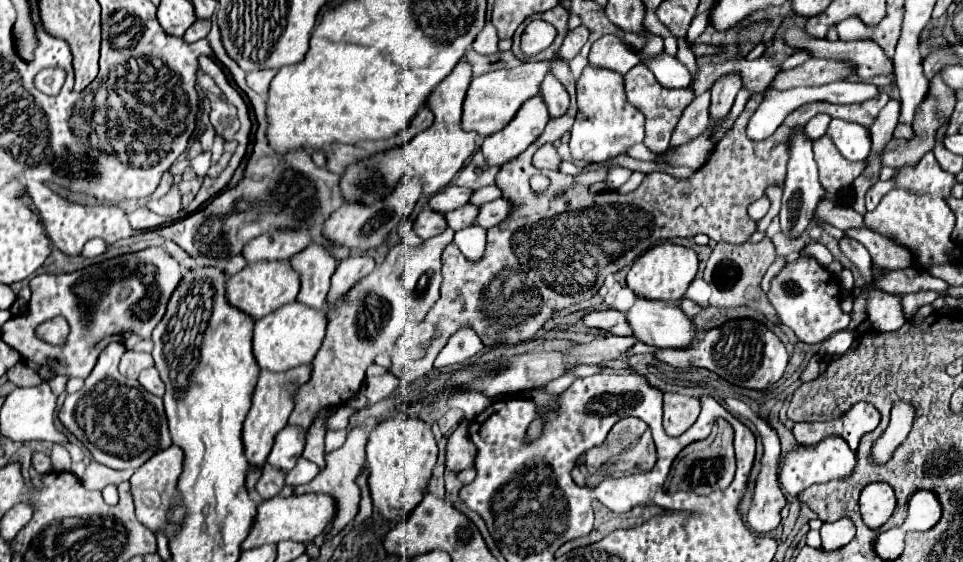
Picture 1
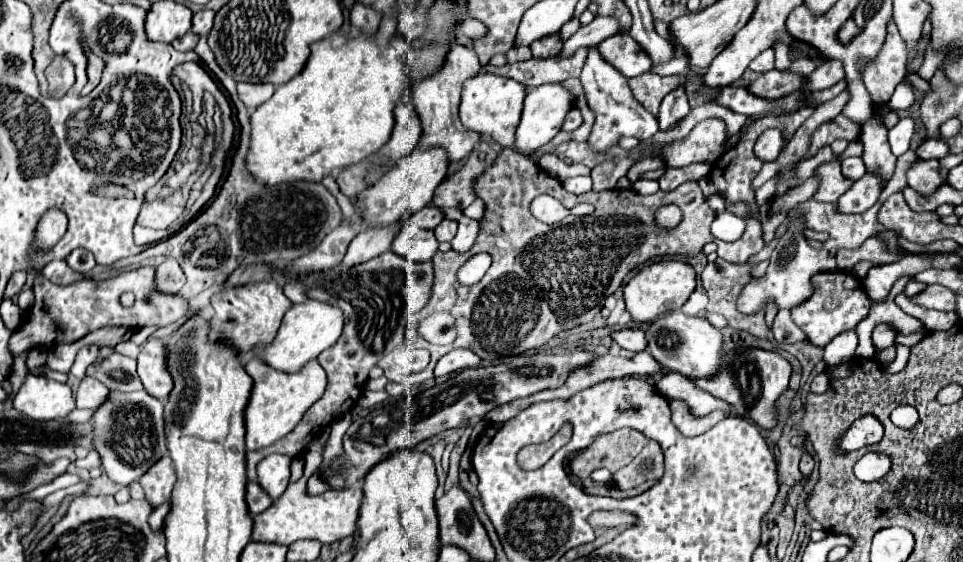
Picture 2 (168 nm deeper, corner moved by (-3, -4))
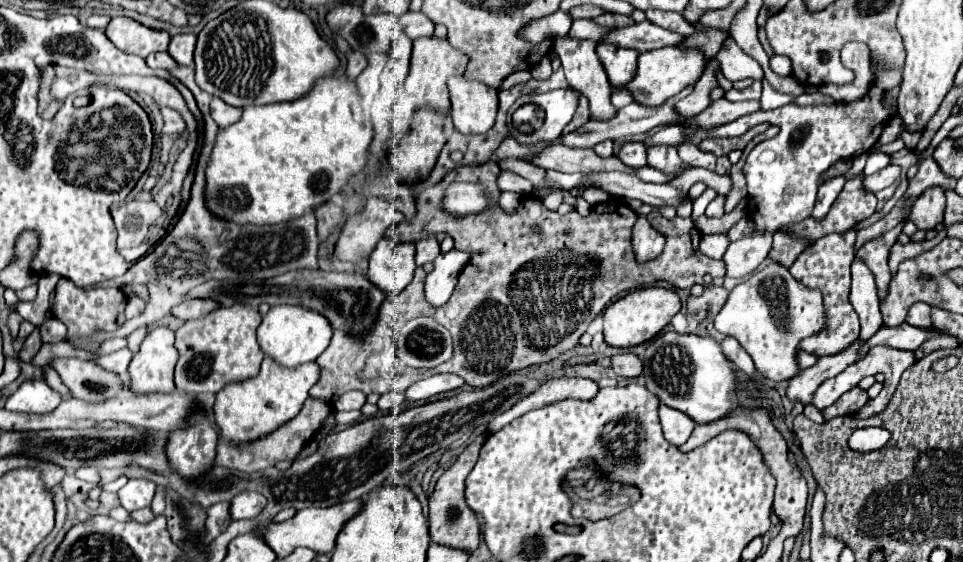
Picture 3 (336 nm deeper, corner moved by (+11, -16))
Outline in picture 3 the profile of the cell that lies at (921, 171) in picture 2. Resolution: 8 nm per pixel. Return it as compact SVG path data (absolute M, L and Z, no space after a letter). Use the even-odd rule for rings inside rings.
M928 188L910 208L908 220L912 220L920 230L936 228L944 218L944 190Z

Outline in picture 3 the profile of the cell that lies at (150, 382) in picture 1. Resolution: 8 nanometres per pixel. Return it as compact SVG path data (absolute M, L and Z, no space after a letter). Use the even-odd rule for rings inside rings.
M168 328L152 330L140 350L134 354L128 374L132 394L168 394L174 392L174 368L178 350L174 346L174 332Z

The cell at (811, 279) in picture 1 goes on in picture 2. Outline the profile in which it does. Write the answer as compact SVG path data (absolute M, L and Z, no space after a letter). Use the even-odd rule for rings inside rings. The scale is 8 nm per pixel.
M836 270L836 272L820 272L812 278L812 284L816 292L812 294L806 304L800 304L792 310L792 318L796 326L806 332L808 340L816 346L826 346L834 336L856 328L858 322L862 322L870 312L870 300L862 288L862 282L848 270Z

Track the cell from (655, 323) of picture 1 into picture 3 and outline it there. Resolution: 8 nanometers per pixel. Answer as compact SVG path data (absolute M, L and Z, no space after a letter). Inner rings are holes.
M662 332L648 342L644 354L644 386L660 398L662 404L676 408L688 414L694 422L712 422L720 416L726 416L734 406L734 370L728 358L722 354L718 342L710 336L694 336L694 334L678 334L678 332Z

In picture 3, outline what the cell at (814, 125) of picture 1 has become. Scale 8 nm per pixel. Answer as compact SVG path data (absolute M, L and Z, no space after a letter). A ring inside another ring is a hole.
M776 234L774 236L774 246L770 252L772 260L778 260L780 264L788 266L798 258L798 254L810 244L810 240L806 236L796 236L796 234Z

